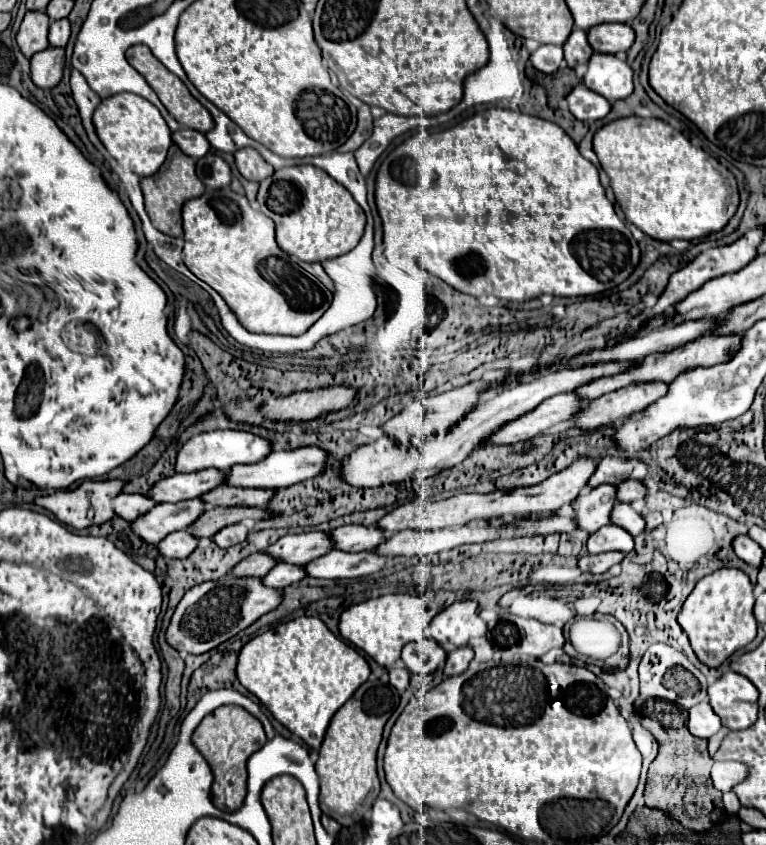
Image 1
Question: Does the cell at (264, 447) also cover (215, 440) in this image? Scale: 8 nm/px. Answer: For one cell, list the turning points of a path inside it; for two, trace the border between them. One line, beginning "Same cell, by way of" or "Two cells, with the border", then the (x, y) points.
Same cell, by way of (246, 455), (216, 439)

